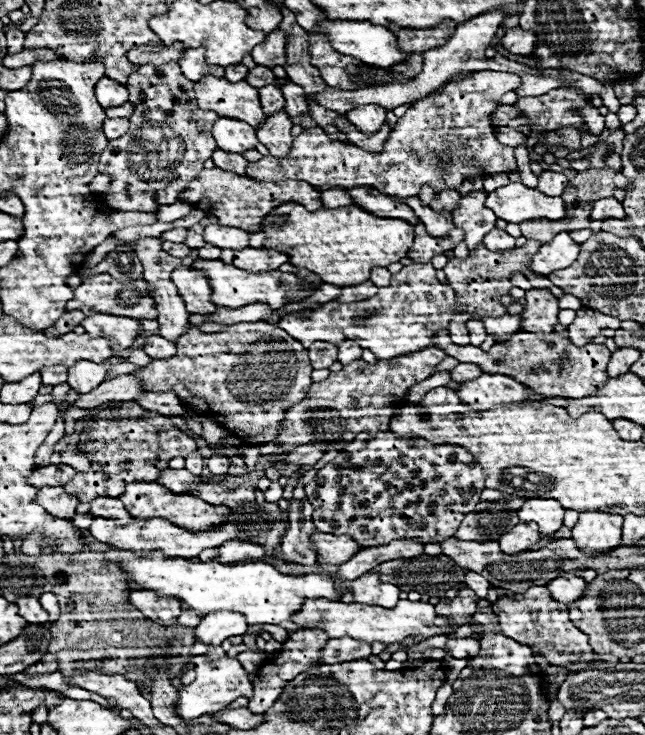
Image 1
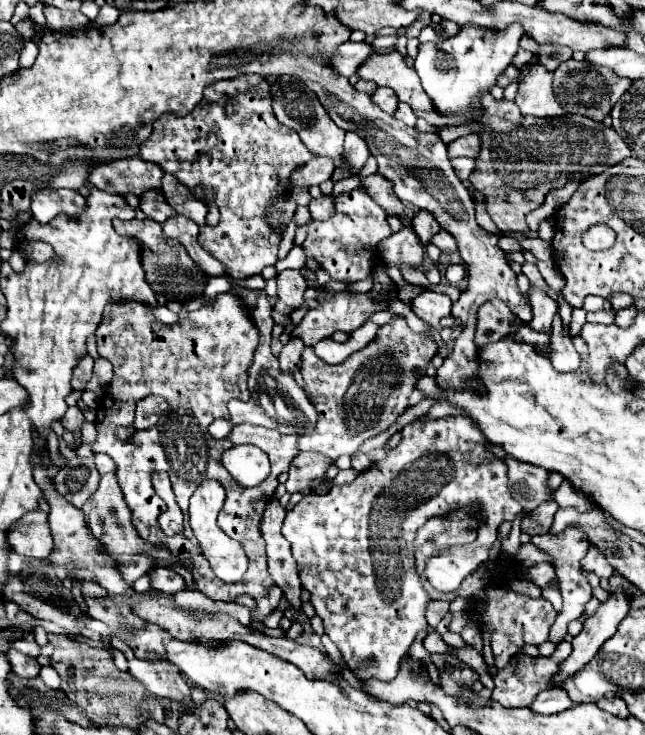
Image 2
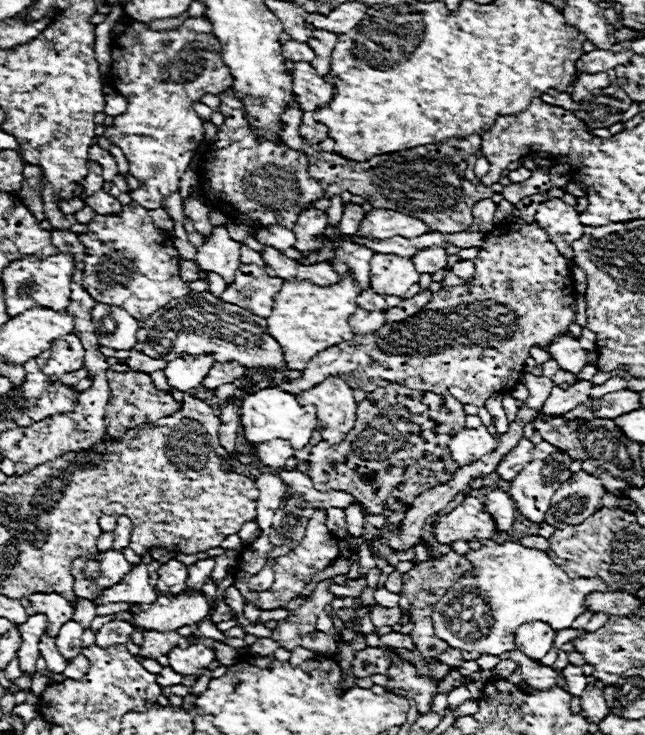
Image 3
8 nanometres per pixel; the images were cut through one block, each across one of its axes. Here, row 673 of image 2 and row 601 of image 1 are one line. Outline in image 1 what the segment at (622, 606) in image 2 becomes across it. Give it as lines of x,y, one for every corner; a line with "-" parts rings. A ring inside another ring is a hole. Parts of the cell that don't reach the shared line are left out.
564,572
560,578
554,578
548,582
548,590
550,590
552,598
556,598
558,602
564,602
564,604
572,604
578,598
582,598
584,588
586,588
586,582
572,572

